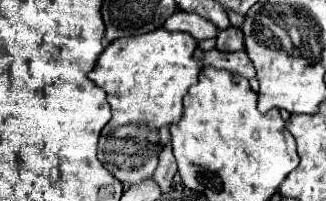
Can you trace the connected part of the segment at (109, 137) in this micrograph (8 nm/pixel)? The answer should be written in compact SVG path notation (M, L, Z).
M162 27L156 31L144 33L144 35L112 41L104 49L104 53L98 57L94 69L88 73L88 77L106 91L108 103L112 107L112 119L102 129L102 135L100 135L98 159L118 181L138 185L138 181L148 181L154 175L154 171L158 167L158 155L160 155L162 147L166 147L166 143L170 143L168 127L170 127L170 123L174 123L182 117L182 97L188 91L188 87L198 83L200 67L192 59L194 47L196 47L196 41L188 33L168 33Z

